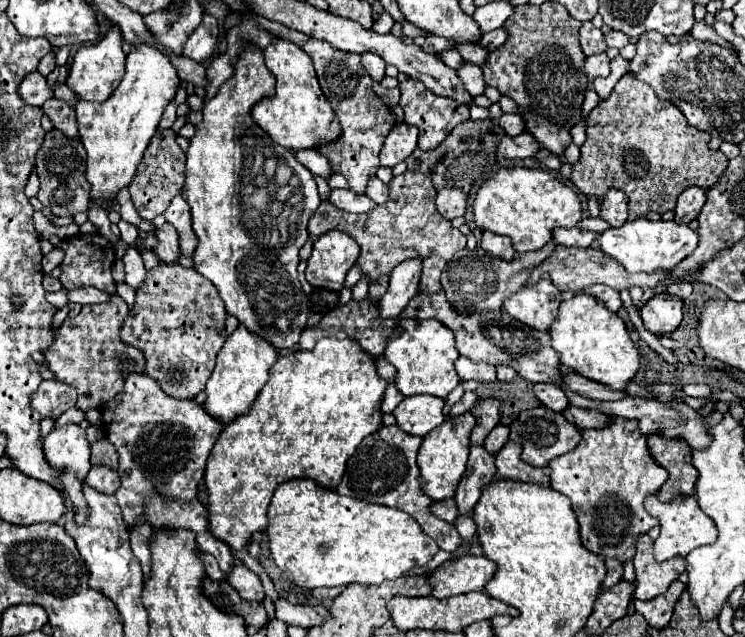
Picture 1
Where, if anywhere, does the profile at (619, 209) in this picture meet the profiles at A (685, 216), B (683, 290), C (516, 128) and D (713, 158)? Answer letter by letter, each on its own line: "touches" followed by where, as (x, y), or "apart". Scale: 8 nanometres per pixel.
A: apart
B: apart
C: apart
D: touches (622, 192)

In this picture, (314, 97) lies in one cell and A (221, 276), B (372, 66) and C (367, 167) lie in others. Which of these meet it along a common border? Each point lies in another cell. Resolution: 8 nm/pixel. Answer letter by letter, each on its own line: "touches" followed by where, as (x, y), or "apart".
A: touches (264, 97)
B: apart
C: touches (324, 96)

